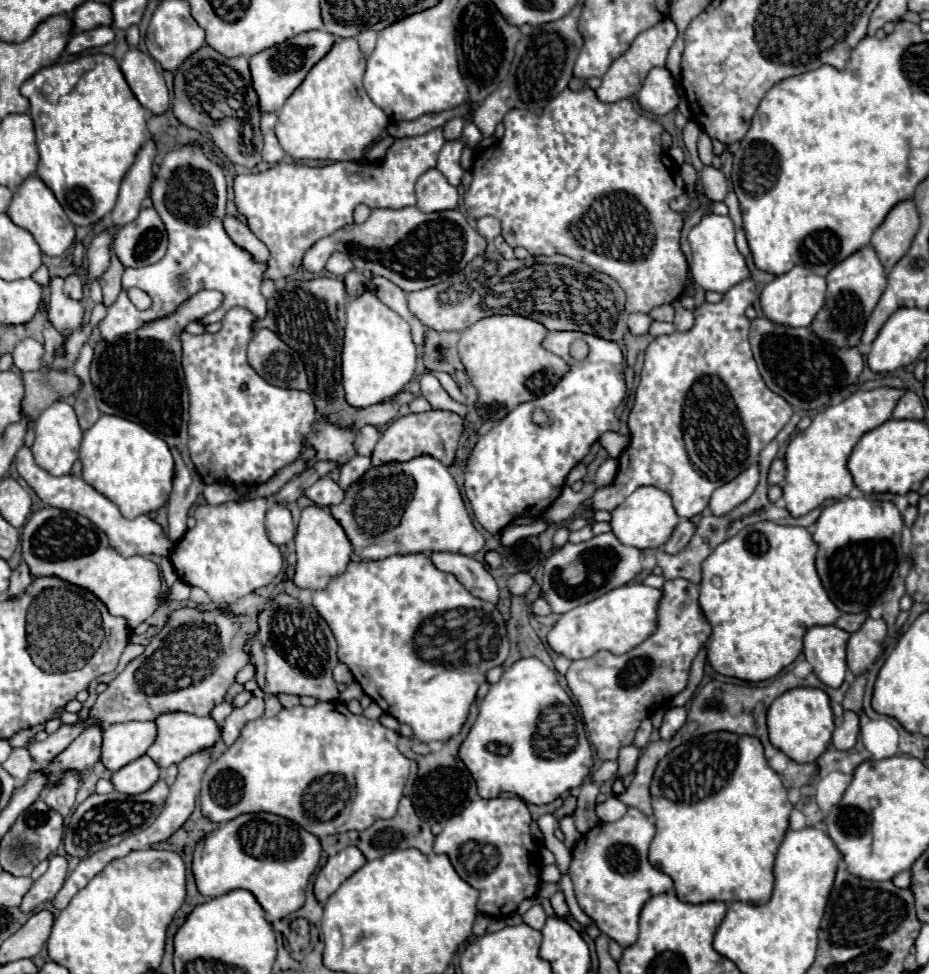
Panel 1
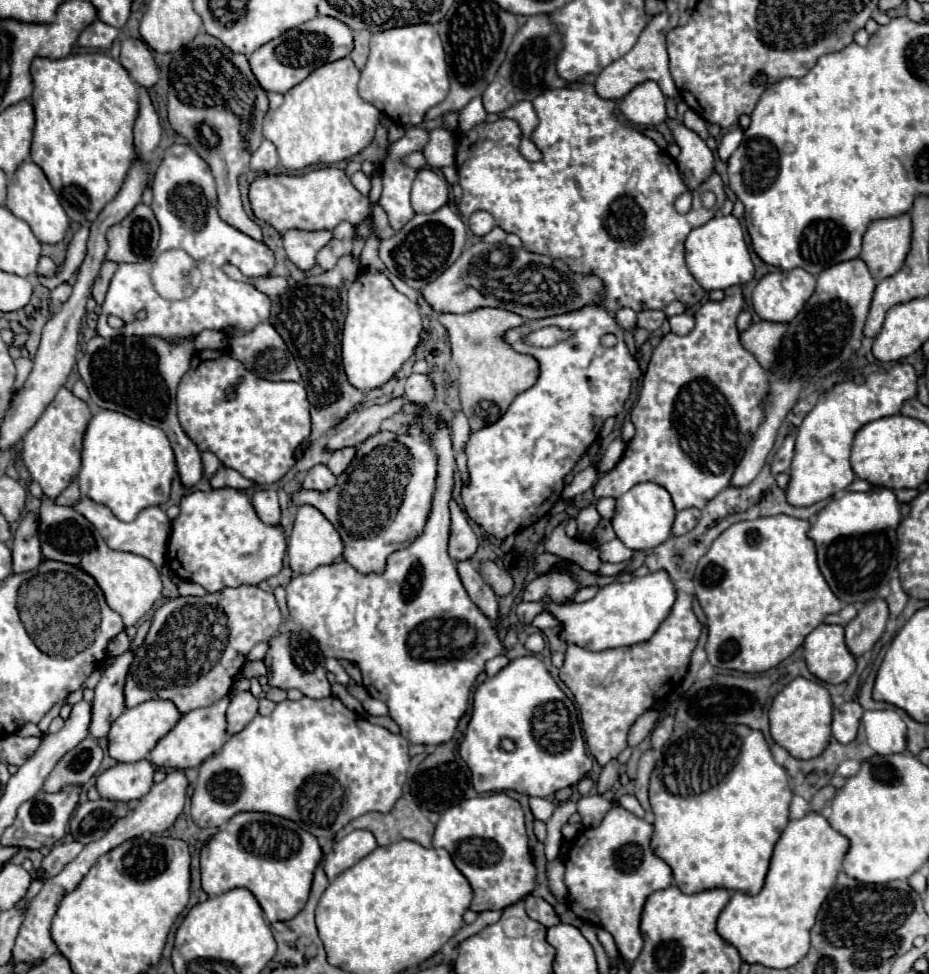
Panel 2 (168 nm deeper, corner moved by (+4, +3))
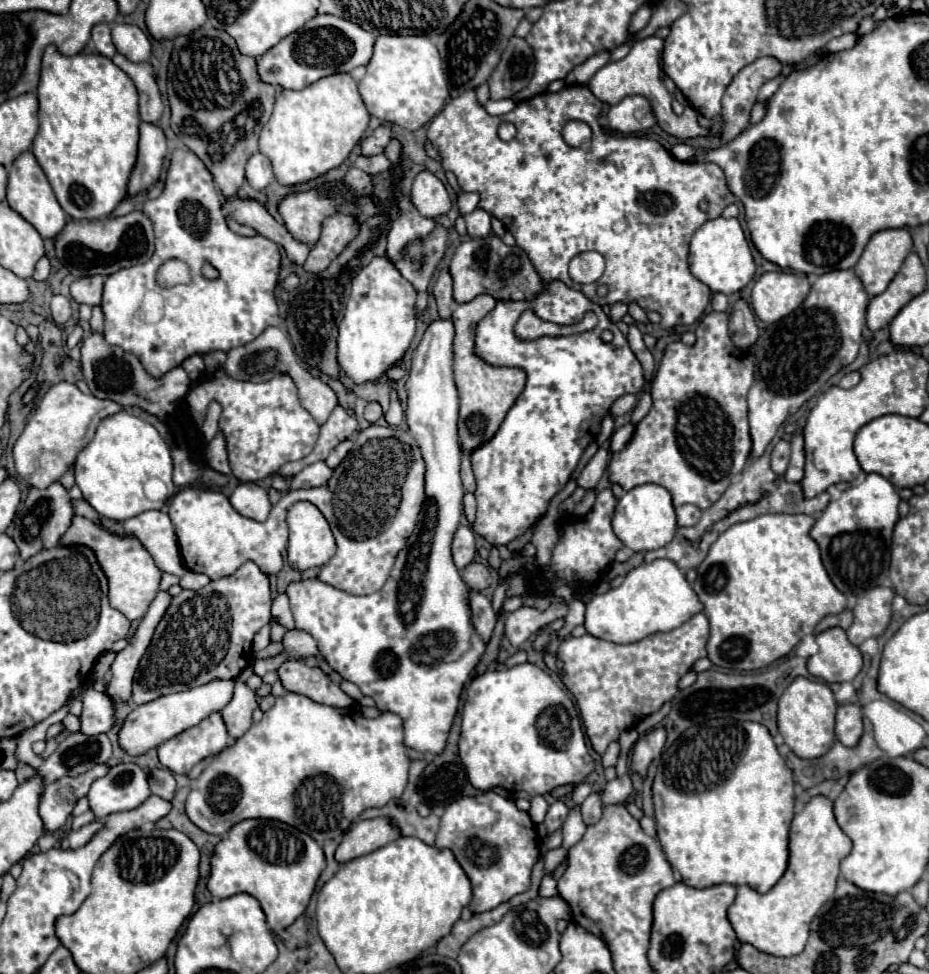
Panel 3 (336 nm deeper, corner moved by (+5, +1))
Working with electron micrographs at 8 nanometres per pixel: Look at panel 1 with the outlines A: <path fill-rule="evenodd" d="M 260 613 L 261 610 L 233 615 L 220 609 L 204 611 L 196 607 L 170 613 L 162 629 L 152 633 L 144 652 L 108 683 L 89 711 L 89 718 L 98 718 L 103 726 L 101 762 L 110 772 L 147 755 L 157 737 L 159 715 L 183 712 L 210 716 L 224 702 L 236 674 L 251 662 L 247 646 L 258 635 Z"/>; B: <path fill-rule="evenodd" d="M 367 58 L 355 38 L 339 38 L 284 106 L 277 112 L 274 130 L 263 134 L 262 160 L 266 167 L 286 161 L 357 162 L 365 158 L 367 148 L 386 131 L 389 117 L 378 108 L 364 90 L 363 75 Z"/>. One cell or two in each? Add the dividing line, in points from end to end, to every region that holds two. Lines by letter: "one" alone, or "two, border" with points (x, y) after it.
A: two, border (155, 720), (125, 720), (113, 722), (103, 728)
B: two, border (273, 131), (279, 144), (286, 157)

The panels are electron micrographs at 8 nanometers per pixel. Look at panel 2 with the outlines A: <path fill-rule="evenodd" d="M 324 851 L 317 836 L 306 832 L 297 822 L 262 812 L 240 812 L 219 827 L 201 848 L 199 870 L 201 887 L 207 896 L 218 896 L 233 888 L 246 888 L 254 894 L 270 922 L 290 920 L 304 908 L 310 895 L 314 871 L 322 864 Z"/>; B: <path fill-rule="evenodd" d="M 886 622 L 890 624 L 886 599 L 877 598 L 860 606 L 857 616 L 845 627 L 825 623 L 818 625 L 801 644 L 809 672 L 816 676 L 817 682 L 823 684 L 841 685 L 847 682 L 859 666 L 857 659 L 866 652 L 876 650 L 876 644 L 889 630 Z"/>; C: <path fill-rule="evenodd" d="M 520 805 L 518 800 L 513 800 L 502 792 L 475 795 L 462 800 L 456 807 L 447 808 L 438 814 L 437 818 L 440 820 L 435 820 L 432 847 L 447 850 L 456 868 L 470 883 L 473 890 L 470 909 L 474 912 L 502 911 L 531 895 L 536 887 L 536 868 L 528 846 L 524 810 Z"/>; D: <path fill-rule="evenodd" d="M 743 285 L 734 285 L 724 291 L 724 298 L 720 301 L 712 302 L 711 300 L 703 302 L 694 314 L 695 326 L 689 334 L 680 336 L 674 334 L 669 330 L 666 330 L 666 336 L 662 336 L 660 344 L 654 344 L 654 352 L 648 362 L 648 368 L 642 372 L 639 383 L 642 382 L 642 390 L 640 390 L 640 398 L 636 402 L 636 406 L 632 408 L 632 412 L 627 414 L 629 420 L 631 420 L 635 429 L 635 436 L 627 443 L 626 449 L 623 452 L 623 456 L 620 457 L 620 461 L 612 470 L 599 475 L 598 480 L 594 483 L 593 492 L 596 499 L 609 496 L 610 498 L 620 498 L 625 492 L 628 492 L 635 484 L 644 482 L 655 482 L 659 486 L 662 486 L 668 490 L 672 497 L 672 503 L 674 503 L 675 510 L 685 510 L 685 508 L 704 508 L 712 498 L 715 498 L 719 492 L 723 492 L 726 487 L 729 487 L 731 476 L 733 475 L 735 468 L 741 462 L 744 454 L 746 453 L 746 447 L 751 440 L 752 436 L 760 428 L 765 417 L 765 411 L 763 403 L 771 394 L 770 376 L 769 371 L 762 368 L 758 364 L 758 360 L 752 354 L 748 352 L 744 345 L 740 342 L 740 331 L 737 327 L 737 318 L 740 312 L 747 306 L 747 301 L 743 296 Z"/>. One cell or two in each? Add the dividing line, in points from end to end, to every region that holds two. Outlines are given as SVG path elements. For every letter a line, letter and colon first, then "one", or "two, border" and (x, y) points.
A: one
B: two, border (845, 627), (844, 643), (847, 649), (857, 658)
C: one
D: one

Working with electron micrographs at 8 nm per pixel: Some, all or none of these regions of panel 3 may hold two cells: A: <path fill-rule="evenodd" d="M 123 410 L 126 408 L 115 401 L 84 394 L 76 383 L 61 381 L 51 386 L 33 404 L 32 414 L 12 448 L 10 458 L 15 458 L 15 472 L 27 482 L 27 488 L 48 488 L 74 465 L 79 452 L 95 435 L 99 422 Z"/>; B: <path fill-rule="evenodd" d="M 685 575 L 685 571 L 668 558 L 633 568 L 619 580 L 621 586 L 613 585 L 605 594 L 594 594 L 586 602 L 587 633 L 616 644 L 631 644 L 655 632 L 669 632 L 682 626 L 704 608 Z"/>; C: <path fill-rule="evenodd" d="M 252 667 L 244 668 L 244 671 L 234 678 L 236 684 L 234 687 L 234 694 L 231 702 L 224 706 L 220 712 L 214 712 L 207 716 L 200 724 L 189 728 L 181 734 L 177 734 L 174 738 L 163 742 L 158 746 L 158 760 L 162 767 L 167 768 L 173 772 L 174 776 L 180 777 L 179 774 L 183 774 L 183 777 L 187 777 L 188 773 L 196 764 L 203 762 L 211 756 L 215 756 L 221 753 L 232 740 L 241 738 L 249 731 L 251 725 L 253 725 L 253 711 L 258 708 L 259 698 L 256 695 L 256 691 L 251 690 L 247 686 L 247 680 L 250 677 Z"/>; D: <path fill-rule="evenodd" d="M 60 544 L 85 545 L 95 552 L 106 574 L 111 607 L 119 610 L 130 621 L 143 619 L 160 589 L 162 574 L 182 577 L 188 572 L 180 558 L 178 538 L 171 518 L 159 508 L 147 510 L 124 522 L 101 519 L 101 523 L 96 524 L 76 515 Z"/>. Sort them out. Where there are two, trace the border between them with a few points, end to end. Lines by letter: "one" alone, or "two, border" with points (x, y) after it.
A: one
B: one
C: two, border (220, 713), (225, 727), (231, 740)
D: two, border (99, 524), (118, 535), (134, 535), (163, 573)

